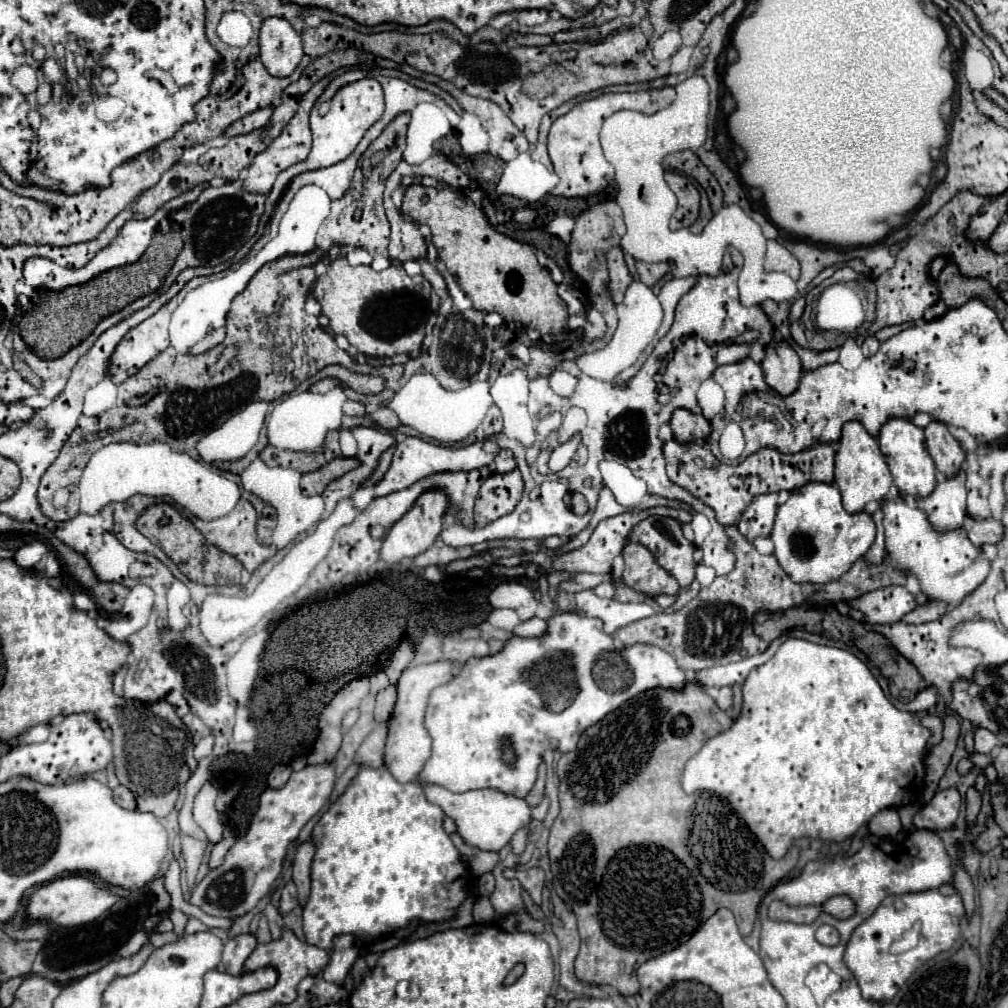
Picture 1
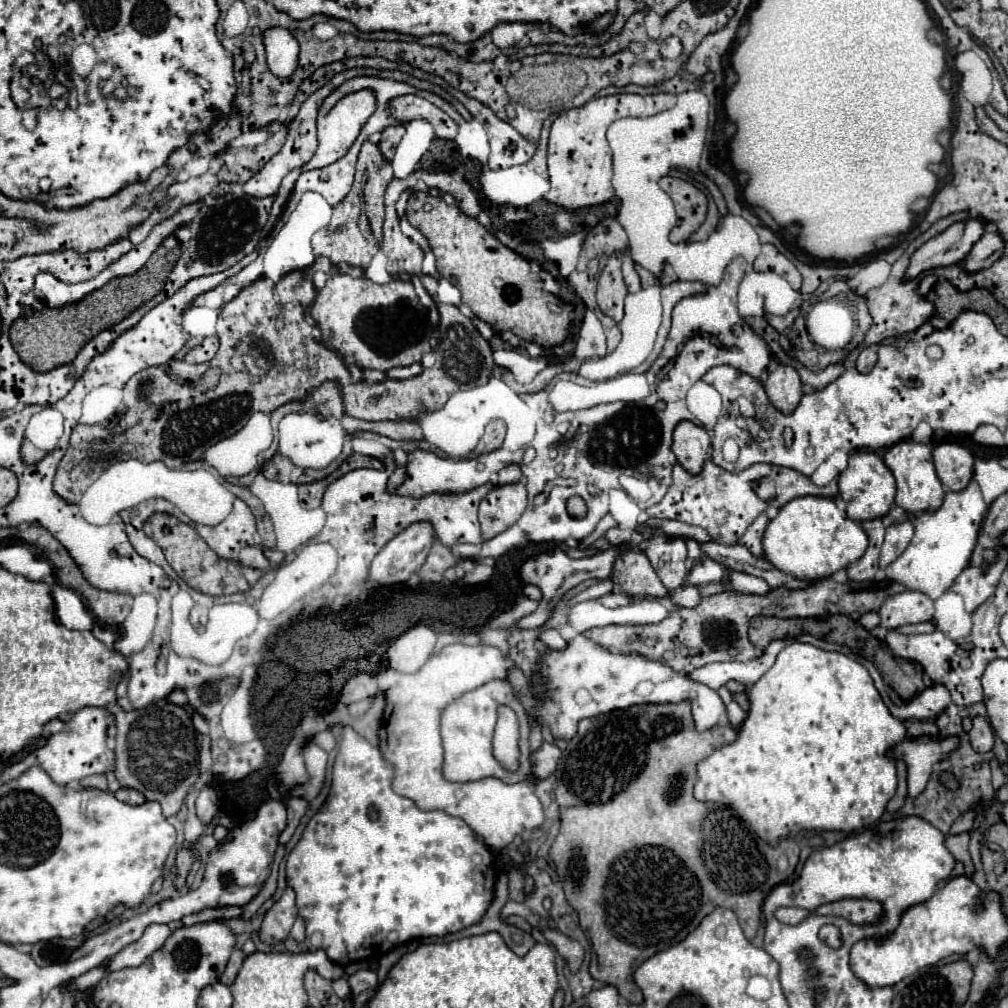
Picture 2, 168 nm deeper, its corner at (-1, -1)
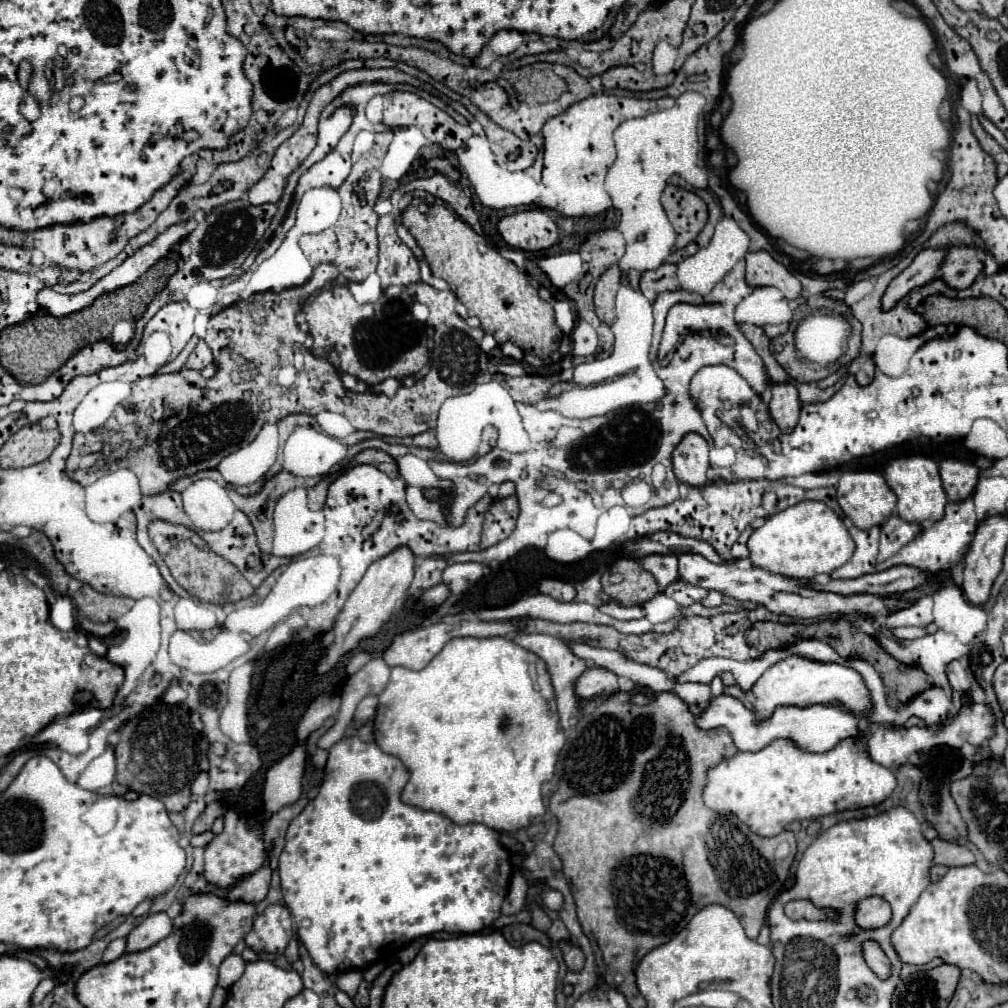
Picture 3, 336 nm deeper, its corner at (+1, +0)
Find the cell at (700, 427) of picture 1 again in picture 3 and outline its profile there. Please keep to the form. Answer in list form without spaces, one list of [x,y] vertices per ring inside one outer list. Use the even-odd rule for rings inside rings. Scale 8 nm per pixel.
[[[686,434],[672,454],[674,474],[688,486],[704,486],[708,482],[708,442],[700,434]]]

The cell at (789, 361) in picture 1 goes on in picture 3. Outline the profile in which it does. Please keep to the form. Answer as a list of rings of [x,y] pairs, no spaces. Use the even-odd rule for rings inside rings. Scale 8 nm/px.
[[[776,382],[772,384],[772,398],[770,398],[770,416],[780,426],[782,432],[790,432],[800,414],[802,402],[798,398],[798,390],[790,382]]]

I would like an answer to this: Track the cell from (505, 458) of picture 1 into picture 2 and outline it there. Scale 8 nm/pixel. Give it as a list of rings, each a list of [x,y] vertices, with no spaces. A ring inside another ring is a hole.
[[[508,465],[508,467],[504,467],[498,473],[498,477],[500,477],[500,483],[502,485],[510,485],[510,483],[518,483],[520,477],[522,477],[522,473],[520,473],[520,467],[518,465]]]

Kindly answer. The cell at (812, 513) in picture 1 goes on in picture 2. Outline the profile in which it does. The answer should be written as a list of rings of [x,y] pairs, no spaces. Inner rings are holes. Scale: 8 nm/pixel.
[[[798,497],[786,503],[768,523],[762,547],[764,557],[782,573],[816,581],[846,569],[852,561],[860,559],[868,547],[868,537],[858,523],[846,517],[844,509],[840,509],[834,499]]]

